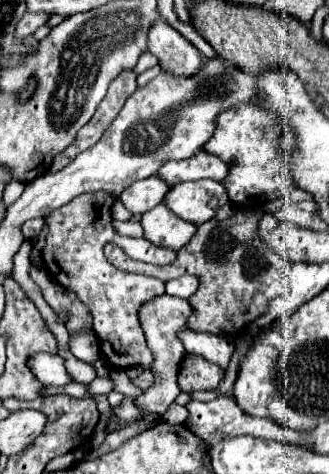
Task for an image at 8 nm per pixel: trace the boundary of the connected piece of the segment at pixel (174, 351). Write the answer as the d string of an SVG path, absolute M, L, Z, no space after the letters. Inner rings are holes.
M167 294L159 296L159 298L153 298L151 302L143 304L141 310L139 310L139 320L141 320L141 326L145 330L147 344L155 354L153 372L157 376L157 384L155 384L155 388L147 388L139 398L135 398L135 404L143 406L145 410L149 410L153 414L163 414L167 410L167 406L171 402L175 402L175 398L181 392L181 388L177 384L177 368L179 368L179 364L183 360L185 348L183 348L183 342L179 340L179 332L189 330L187 320L189 320L191 312L193 312L193 308L191 308L191 304L187 300L167 296Z

